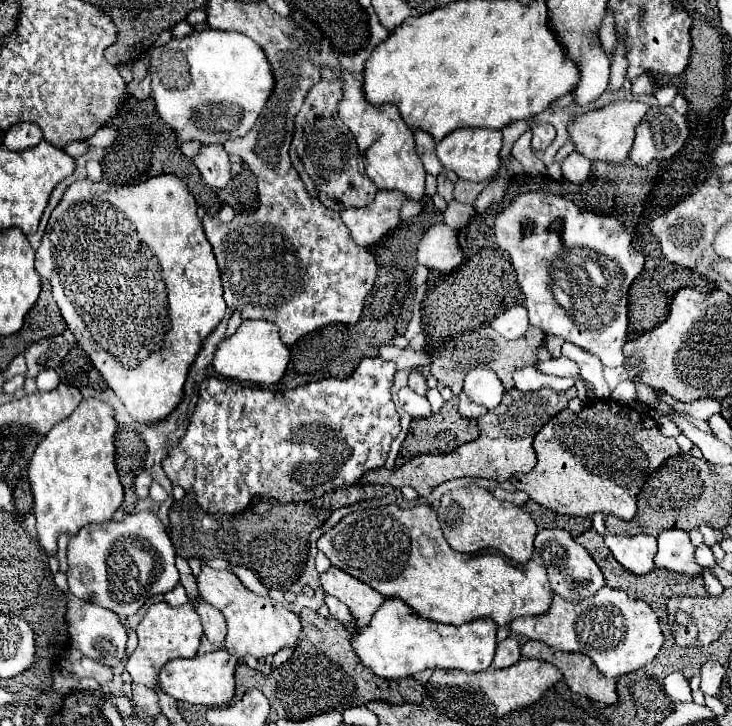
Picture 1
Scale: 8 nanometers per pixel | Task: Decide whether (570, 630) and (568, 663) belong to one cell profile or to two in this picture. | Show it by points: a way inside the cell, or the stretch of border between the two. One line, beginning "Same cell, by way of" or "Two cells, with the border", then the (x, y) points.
Two cells, with the border (530, 640), (542, 641), (544, 644), (549, 645), (549, 647), (559, 651), (585, 653), (585, 655), (588, 655), (593, 660), (596, 668), (606, 677)

